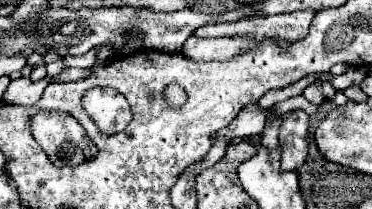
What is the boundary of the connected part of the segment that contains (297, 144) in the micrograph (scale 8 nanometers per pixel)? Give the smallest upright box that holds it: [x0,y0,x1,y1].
[280,110,308,172]

